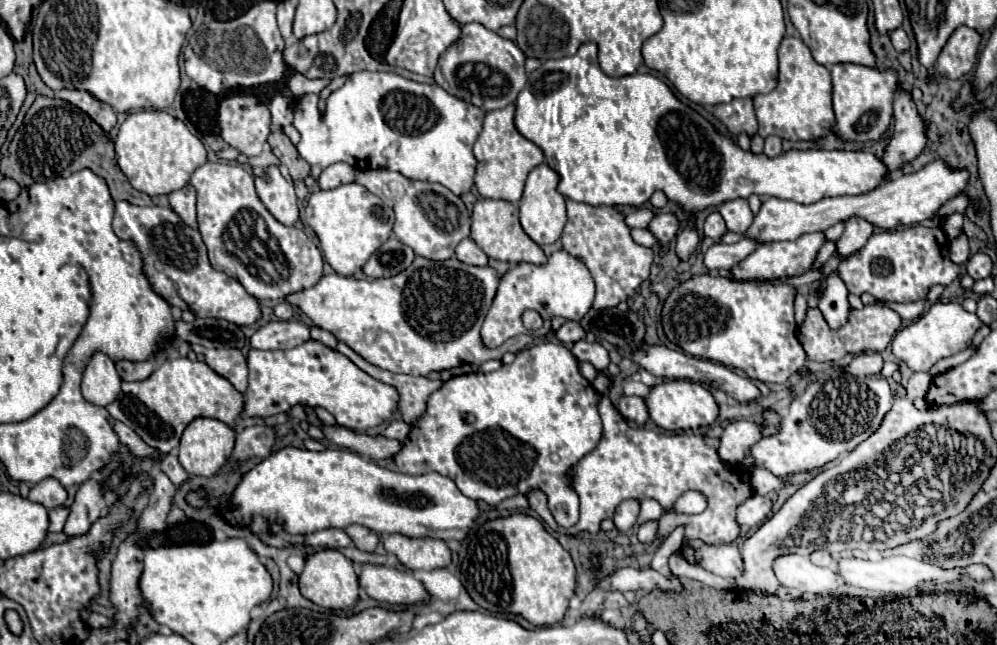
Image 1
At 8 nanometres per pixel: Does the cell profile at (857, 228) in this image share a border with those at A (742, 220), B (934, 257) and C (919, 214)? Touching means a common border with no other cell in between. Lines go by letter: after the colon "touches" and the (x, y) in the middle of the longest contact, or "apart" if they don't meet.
A: apart
B: touches (860, 247)
C: touches (861, 217)

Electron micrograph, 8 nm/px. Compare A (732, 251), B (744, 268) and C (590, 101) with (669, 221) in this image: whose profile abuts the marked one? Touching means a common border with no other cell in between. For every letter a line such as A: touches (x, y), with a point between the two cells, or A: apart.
A: apart
B: apart
C: touches (676, 232)

